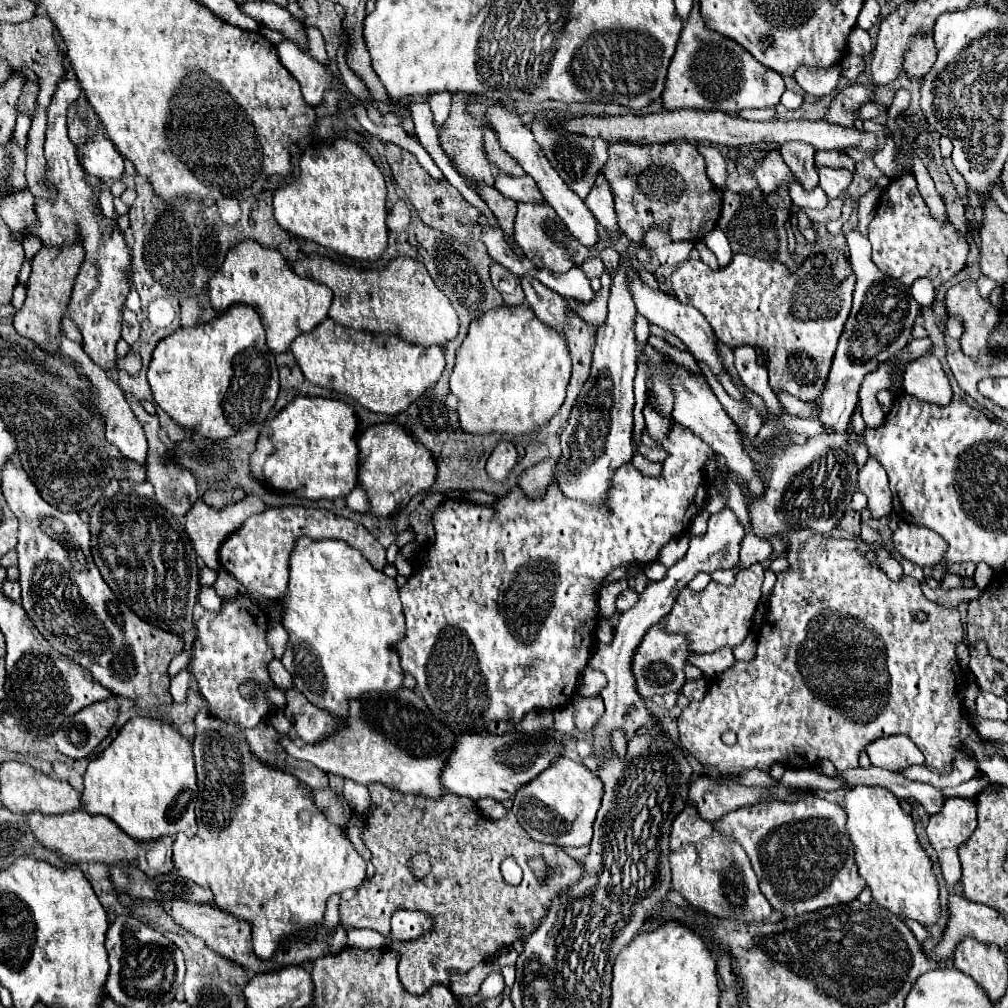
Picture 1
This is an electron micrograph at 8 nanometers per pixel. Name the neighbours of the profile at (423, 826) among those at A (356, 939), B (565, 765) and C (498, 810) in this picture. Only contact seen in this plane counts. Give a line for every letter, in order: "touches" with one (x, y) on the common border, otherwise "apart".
A: touches (372, 930)
B: touches (530, 836)
C: touches (489, 818)

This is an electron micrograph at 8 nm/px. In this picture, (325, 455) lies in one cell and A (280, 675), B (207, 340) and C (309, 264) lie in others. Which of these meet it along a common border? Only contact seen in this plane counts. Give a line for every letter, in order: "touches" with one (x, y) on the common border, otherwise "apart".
A: apart
B: touches (267, 418)
C: apart

